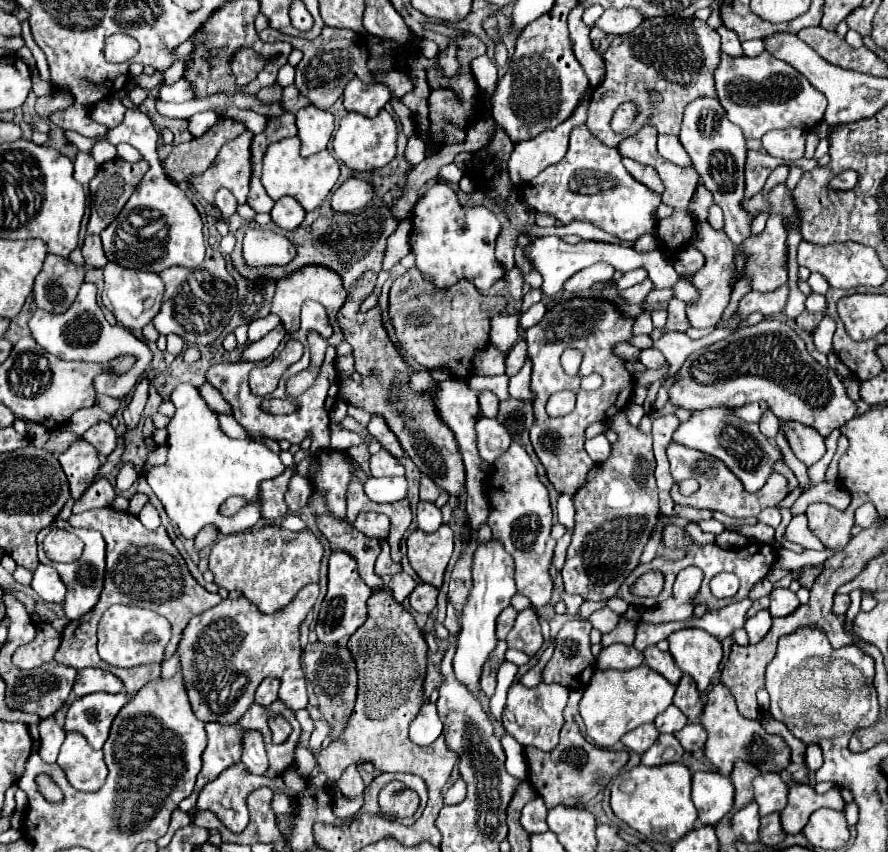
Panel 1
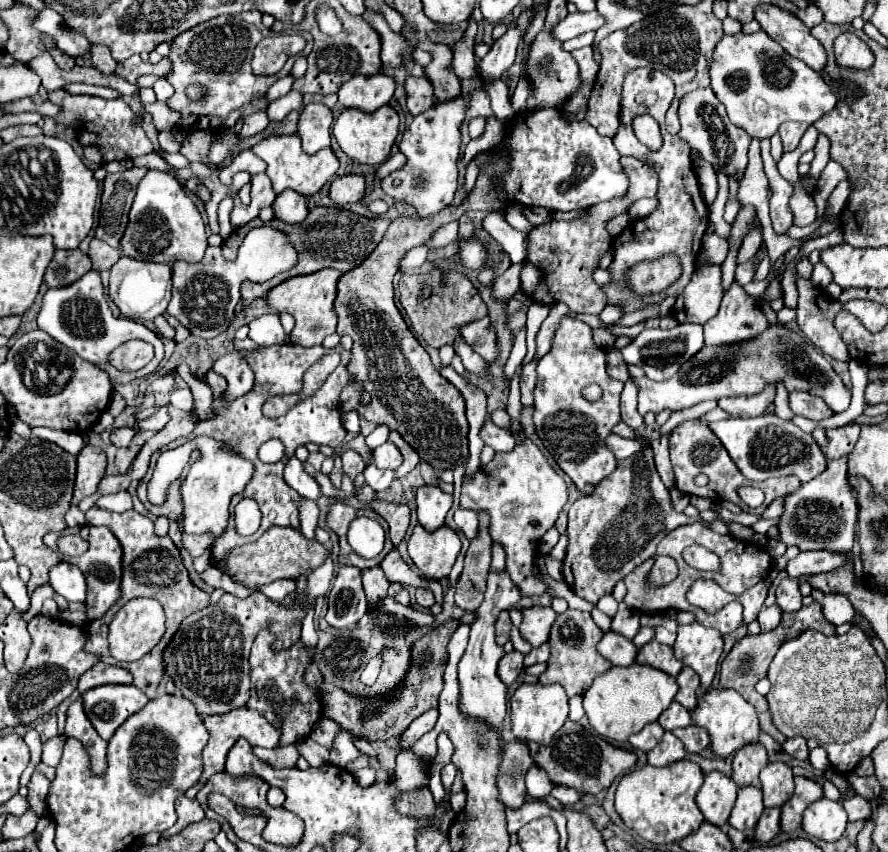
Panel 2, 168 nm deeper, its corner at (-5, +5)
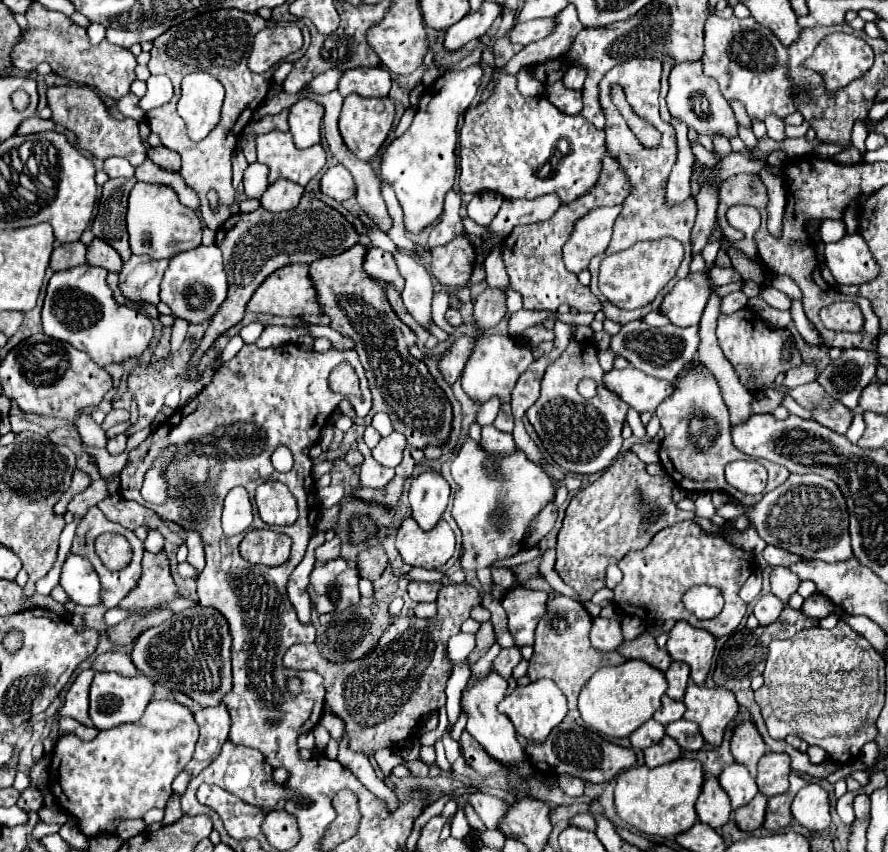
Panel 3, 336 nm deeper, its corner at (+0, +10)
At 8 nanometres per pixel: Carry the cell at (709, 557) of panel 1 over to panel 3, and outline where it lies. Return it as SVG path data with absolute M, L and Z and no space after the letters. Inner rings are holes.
M685 520L657 532L643 550L627 552L625 558L619 562L619 568L623 572L623 580L613 590L613 602L623 614L637 616L647 624L685 620L691 626L711 630L715 638L721 638L731 634L745 616L747 604L739 598L739 590L751 576L755 562L753 554L731 546L727 540L711 536L703 532L695 522ZM699 584L719 588L725 598L723 610L713 620L699 620L683 606L683 594Z

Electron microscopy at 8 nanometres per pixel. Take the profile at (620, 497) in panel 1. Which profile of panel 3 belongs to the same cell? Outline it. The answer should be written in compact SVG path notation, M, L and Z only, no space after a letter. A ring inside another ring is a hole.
M629 452L621 454L599 480L571 498L557 536L555 572L579 594L581 602L591 600L591 596L605 586L605 570L609 564L617 564L623 554L647 546L659 530L695 516L693 512L683 512L673 504L671 490L671 478L649 476L645 464Z

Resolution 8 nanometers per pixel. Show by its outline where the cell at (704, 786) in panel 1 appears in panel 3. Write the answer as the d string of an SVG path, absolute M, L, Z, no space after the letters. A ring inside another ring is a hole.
M707 778L697 800L697 818L711 828L721 828L731 818L731 800L721 790L717 778Z

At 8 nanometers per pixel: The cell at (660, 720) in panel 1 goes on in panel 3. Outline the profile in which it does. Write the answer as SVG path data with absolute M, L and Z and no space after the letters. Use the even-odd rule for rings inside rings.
M663 696L661 698L661 710L655 712L655 720L663 726L675 722L675 720L681 720L685 714L685 704L681 700L671 700L669 696Z

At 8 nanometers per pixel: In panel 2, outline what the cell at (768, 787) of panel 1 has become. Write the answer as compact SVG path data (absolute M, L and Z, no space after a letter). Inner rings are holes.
M768 763L760 773L764 807L780 807L794 793L792 769L786 763Z

